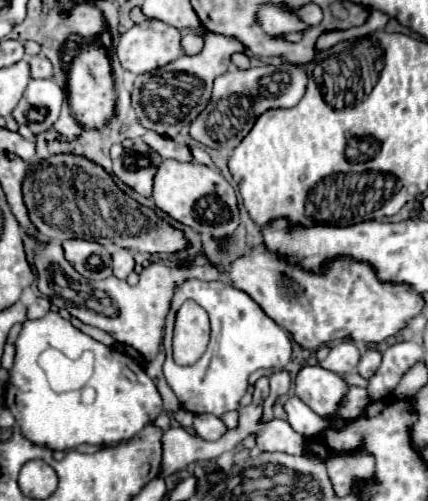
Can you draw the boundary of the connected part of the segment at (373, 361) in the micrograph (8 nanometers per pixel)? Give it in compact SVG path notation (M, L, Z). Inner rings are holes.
M376 349L364 351L362 357L360 357L360 363L358 363L358 373L364 379L370 379L376 373L376 369L380 367L380 361L382 361L382 355Z

